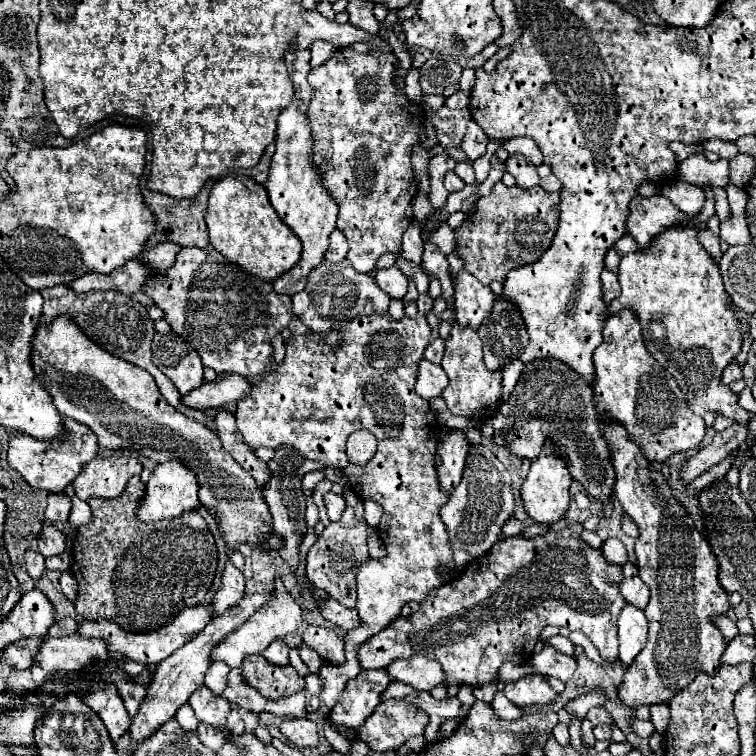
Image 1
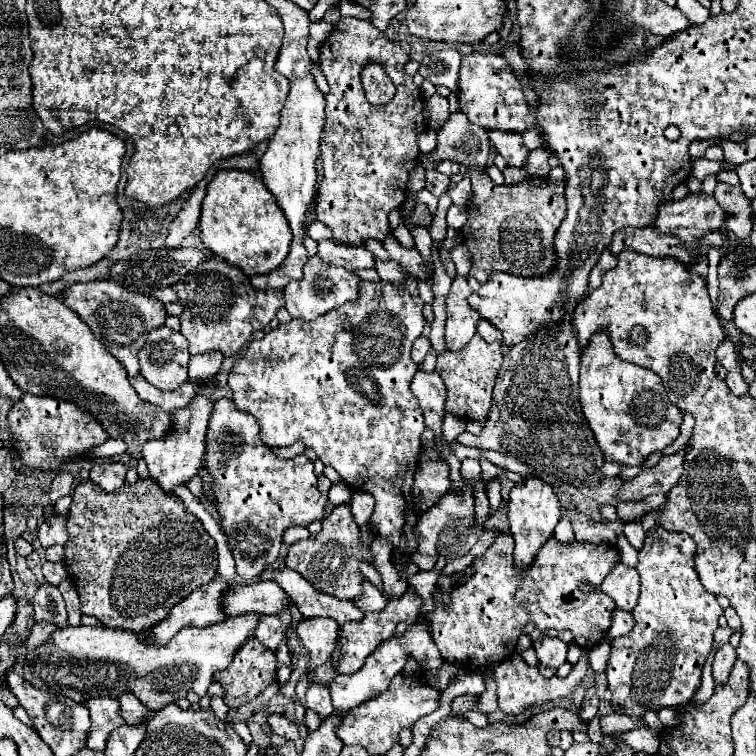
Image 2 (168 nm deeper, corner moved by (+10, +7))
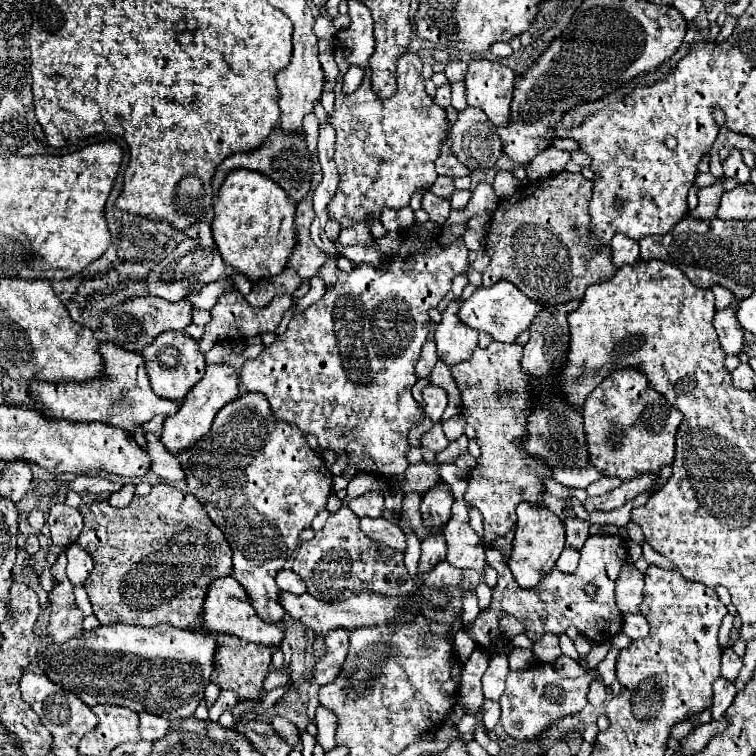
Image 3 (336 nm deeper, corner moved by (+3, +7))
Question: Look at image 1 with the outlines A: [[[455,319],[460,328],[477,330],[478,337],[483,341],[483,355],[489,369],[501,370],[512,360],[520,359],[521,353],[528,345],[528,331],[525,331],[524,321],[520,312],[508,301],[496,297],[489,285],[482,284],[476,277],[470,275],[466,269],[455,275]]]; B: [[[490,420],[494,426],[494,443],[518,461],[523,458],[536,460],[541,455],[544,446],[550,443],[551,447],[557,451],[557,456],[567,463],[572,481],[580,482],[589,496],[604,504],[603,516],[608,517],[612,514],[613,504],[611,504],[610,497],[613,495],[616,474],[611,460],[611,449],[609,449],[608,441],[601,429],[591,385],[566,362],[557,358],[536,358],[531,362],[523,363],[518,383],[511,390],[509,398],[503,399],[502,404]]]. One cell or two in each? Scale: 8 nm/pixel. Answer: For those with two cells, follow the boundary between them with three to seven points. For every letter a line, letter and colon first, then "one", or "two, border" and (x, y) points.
A: two, border (497, 297), (494, 300), (491, 312), (477, 329)
B: one

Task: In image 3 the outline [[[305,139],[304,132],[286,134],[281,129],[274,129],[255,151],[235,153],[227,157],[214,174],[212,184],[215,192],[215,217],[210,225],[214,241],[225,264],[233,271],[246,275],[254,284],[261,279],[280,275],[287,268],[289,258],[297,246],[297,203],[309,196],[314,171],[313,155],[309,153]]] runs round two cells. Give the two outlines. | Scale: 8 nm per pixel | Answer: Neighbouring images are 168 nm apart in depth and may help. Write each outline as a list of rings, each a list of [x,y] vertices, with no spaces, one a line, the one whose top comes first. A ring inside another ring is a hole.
[[[274,129],[270,133],[270,137],[260,145],[255,151],[245,153],[235,153],[222,161],[215,172],[212,184],[214,192],[217,192],[227,174],[236,169],[247,169],[257,171],[262,175],[266,175],[270,180],[275,181],[277,185],[289,195],[294,202],[304,201],[311,191],[311,179],[313,179],[313,155],[307,149],[307,141],[305,141],[304,132],[292,132],[286,134],[281,129]]]
[[[247,169],[230,171],[215,192],[215,217],[210,225],[225,264],[246,275],[254,284],[280,275],[298,243],[296,209],[297,203],[266,175]]]

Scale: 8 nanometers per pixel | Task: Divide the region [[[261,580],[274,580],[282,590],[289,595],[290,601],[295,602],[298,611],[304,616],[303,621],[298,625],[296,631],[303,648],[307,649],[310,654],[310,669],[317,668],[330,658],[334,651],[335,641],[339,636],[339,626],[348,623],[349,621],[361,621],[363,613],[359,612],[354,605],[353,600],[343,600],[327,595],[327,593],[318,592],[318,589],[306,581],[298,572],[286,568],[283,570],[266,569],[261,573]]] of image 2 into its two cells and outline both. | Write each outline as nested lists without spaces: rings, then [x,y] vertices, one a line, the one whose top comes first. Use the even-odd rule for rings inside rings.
[[[266,569],[261,573],[261,580],[276,581],[289,595],[290,601],[295,602],[304,618],[331,618],[339,626],[349,621],[361,621],[363,618],[363,613],[359,612],[353,600],[338,599],[318,592],[300,573],[292,569]]]
[[[304,618],[296,629],[303,648],[310,654],[310,669],[330,658],[339,636],[339,625],[331,618]]]

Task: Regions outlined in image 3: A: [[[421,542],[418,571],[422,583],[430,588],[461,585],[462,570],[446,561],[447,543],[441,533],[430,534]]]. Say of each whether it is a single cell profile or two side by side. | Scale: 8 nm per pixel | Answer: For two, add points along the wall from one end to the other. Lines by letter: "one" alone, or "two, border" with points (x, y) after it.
A: two, border (445, 560), (438, 561), (431, 569), (421, 575)

